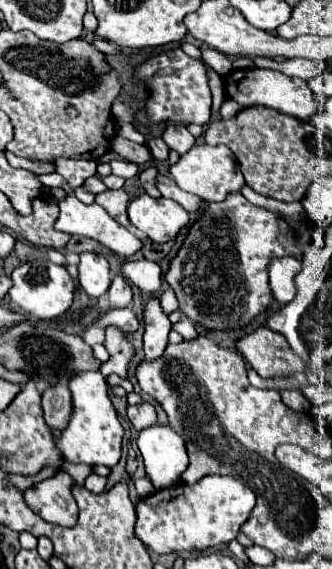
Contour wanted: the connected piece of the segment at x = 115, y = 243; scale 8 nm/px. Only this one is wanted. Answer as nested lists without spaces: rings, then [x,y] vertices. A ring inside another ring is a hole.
[[[65,197],[61,203],[59,203],[59,217],[55,221],[55,229],[57,231],[63,231],[63,233],[69,233],[69,235],[81,235],[81,237],[89,237],[89,239],[95,239],[99,241],[101,245],[105,245],[107,249],[111,249],[119,259],[129,259],[131,255],[135,255],[137,251],[141,251],[143,243],[129,231],[125,229],[123,225],[119,225],[113,217],[109,217],[109,213],[105,213],[105,209],[101,209],[97,203],[93,205],[83,205],[77,197]]]

